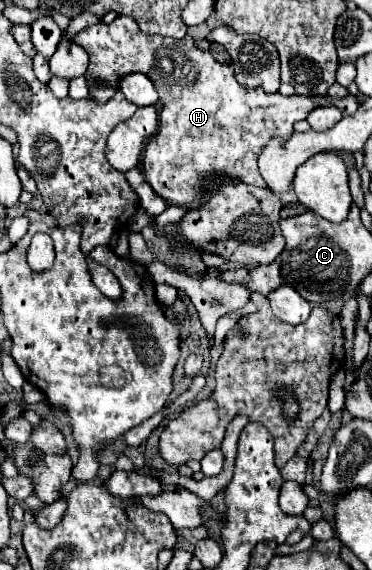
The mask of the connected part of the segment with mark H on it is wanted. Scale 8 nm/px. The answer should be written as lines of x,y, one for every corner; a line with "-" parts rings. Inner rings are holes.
118,16
110,24
90,26
74,36
90,54
88,84
90,96
96,102
108,100
118,92
118,80
132,72
146,74
160,96
160,128
144,150
144,176
148,184
166,202
190,208
208,196
208,188
220,184
224,176
268,188
258,172
258,156
266,142
274,136
288,140
292,126
304,120
314,106
330,104
328,96
282,96
266,94
262,90
246,92
238,86
228,64
220,64
210,52
194,46
190,36
182,40
162,38
158,34
142,34
138,24
130,16
-
94,78
106,80
106,86
98,86

